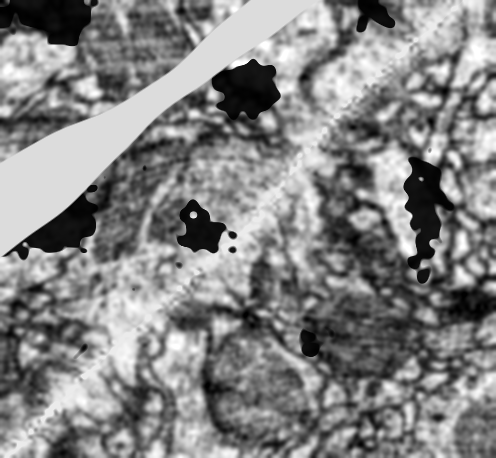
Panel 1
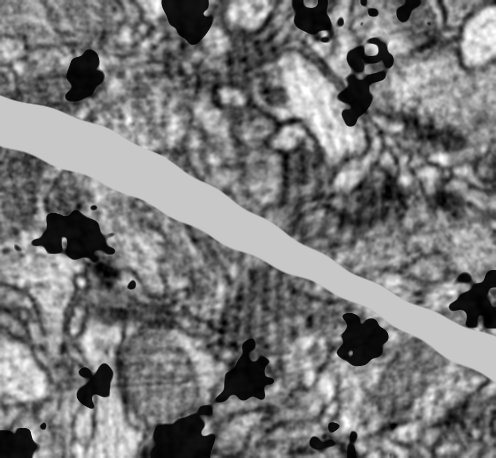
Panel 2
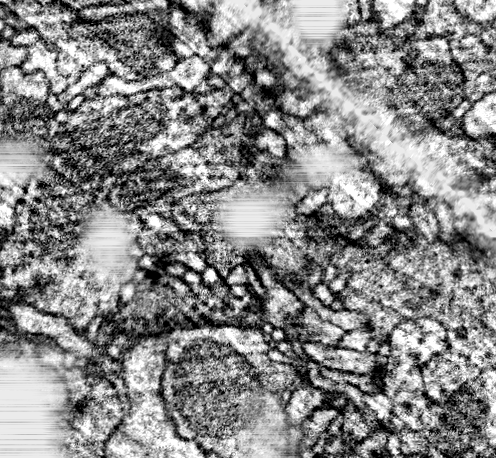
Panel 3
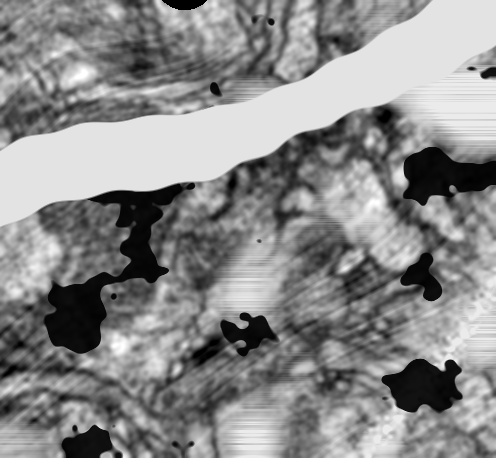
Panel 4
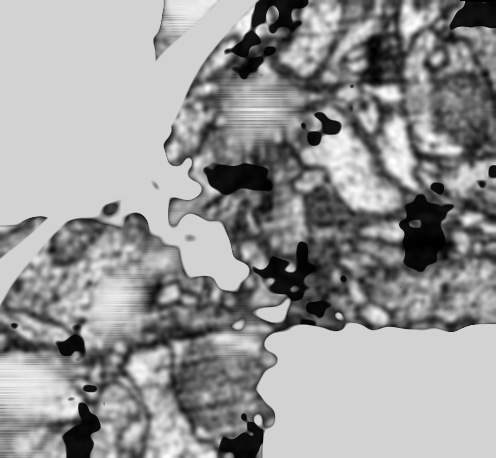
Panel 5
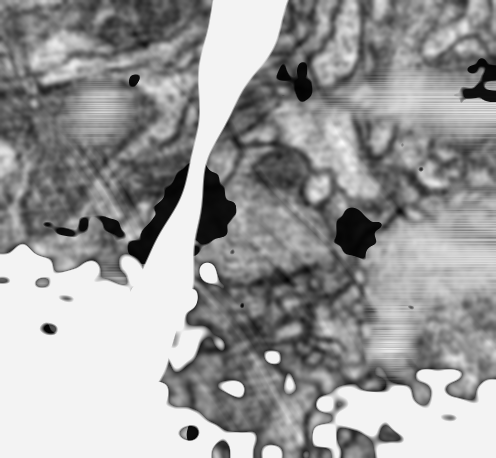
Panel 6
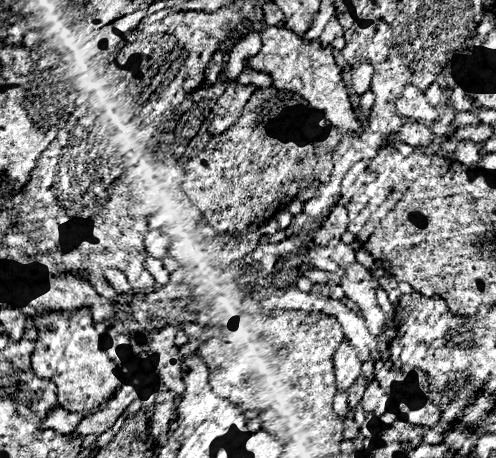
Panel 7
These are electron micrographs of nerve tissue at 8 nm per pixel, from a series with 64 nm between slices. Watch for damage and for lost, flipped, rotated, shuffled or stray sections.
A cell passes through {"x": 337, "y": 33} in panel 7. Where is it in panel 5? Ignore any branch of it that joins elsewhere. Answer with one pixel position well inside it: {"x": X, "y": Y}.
{"x": 348, "y": 93}

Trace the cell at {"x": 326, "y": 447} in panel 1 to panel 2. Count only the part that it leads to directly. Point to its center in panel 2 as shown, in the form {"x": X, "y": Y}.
{"x": 230, "y": 443}

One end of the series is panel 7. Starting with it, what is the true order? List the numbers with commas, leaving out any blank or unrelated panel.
7, 6, 4, 3, 5, 2, 1

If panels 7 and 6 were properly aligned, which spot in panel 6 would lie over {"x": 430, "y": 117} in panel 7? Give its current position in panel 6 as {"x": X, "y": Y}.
{"x": 450, "y": 189}

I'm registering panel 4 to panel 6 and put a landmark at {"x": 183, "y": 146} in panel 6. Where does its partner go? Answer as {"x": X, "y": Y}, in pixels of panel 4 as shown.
{"x": 238, "y": 218}

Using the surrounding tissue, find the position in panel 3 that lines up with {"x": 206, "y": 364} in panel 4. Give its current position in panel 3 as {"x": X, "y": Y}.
{"x": 159, "y": 285}

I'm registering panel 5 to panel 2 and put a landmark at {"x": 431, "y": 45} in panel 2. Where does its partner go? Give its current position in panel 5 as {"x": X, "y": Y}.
{"x": 483, "y": 145}

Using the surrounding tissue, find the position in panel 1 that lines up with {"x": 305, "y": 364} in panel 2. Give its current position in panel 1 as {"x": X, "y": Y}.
{"x": 392, "y": 393}

